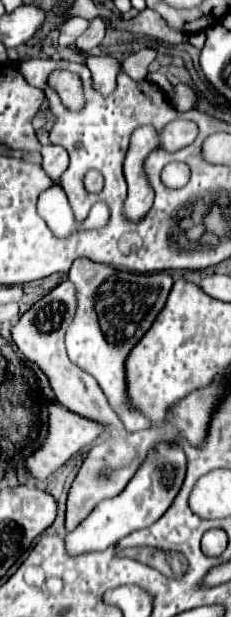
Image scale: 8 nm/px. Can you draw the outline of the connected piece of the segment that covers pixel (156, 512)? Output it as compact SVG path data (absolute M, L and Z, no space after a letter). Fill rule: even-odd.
M159 444L159 448L149 454L147 464L139 468L139 472L131 478L131 482L119 496L99 502L93 512L73 532L65 536L65 550L69 552L69 556L105 550L109 546L115 546L131 532L151 526L155 520L159 520L181 490L185 478L185 464L185 454L179 444Z

